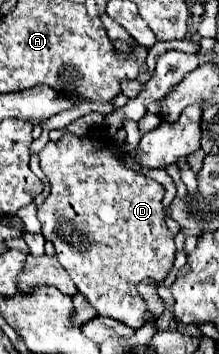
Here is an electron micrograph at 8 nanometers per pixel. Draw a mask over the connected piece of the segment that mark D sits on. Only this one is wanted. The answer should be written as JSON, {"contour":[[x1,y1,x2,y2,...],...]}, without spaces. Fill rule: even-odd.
{"contour":[[103,125,91,129,87,135,65,133,59,141,49,141,41,151,41,171,49,179,51,191,43,205,37,209,41,219,41,233,47,241,53,243,59,263,71,275,77,289,87,297,87,301,97,309,101,317,117,319,133,329,139,329,147,323,147,303,137,293,139,279,151,277,155,285,167,277,175,261,175,241,165,225,165,207,163,197,167,189,127,167,121,155,111,153,105,145]]}

